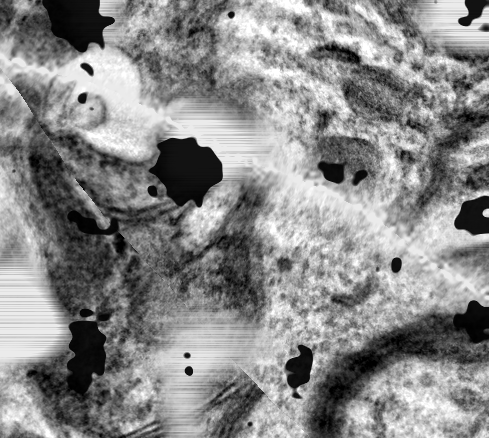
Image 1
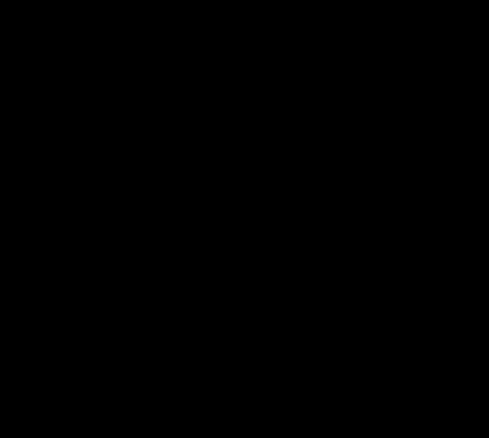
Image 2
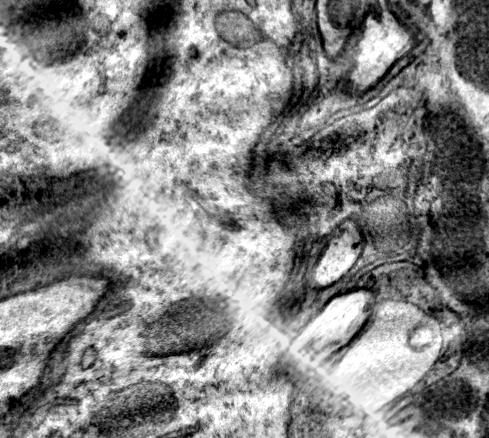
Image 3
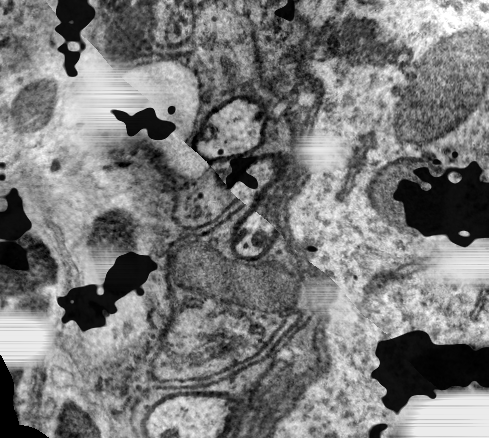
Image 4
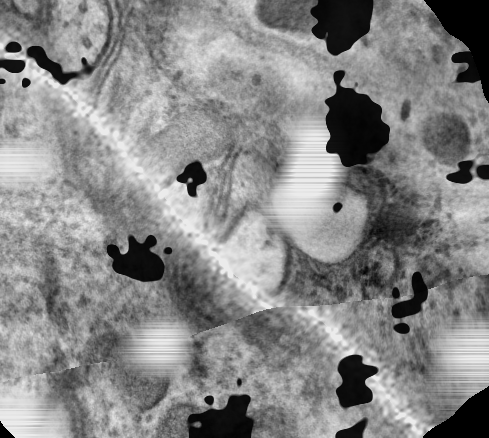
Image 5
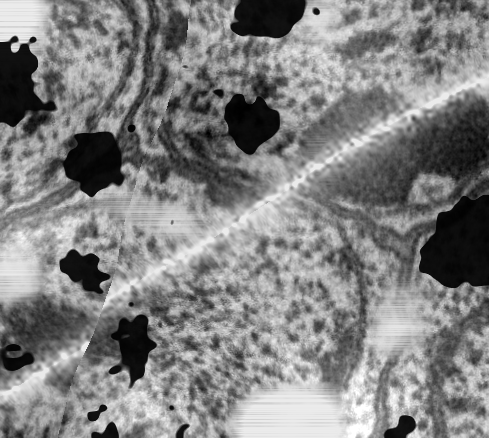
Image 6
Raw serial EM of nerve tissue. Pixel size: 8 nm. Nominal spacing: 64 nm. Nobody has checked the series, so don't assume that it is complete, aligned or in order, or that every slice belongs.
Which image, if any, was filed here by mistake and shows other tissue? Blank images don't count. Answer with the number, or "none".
6

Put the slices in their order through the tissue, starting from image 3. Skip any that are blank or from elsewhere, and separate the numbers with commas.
3, 1, 5, 4

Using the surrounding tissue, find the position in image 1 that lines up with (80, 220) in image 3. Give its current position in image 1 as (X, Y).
(434, 315)

